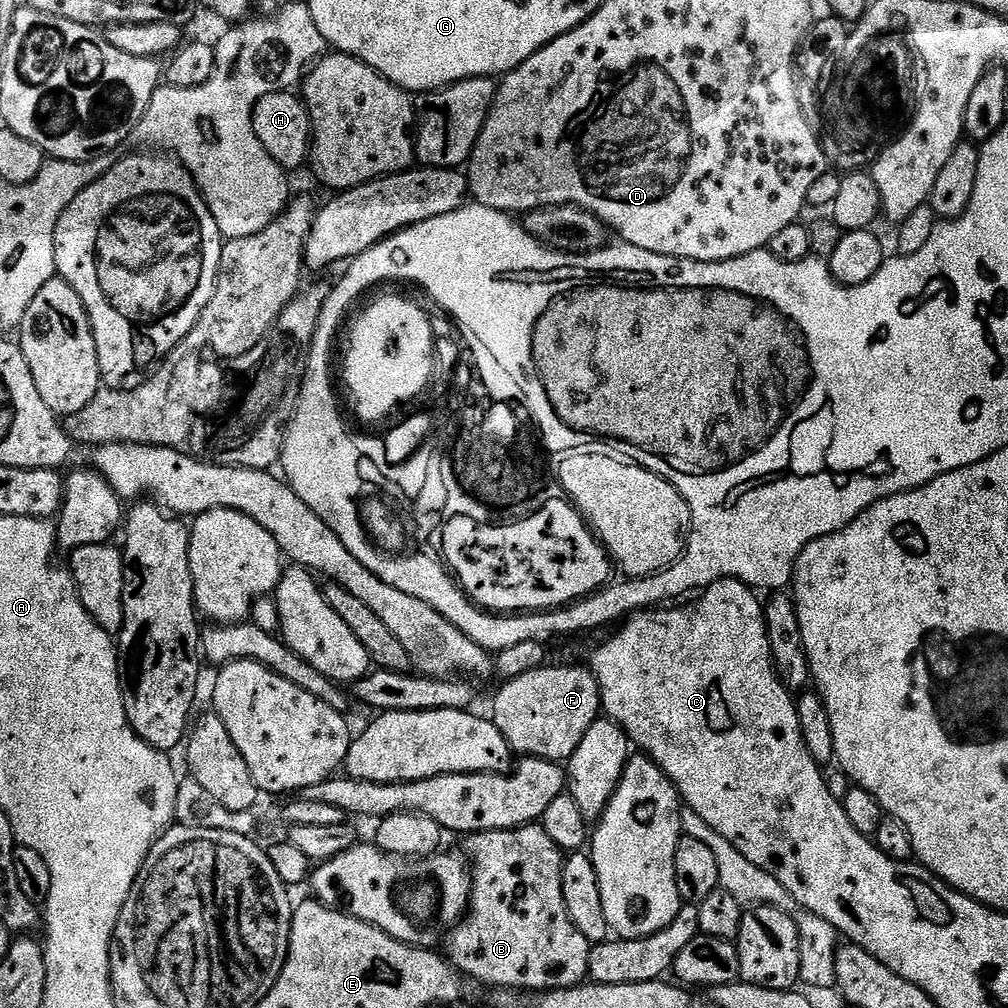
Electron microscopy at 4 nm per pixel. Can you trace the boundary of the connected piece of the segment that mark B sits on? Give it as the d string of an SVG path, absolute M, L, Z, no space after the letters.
M534 823L497 832L474 832L465 840L468 840L464 848L470 861L470 899L464 919L446 937L446 956L452 967L469 981L489 984L492 990L543 994L585 983L590 945L566 914L566 902L562 898L562 849L550 842L550 834Z

